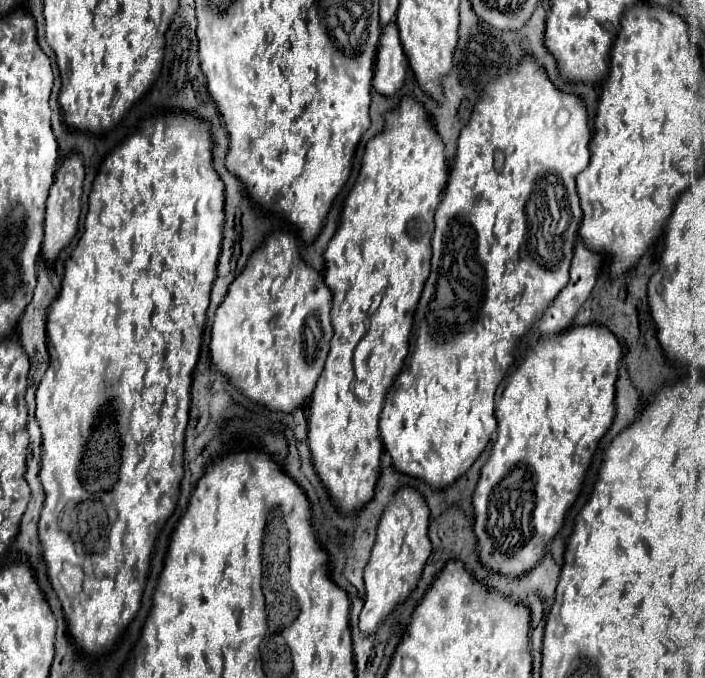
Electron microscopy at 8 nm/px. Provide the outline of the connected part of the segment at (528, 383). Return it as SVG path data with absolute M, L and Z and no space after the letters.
M590 324L590 326L572 326L568 330L564 330L562 334L554 334L554 338L540 338L524 356L524 362L508 376L506 380L506 388L502 392L502 396L496 400L496 420L498 420L498 436L496 442L492 446L492 454L488 458L488 462L484 464L482 472L480 472L480 480L478 486L474 490L472 496L472 504L474 504L474 532L480 544L480 560L506 576L522 576L526 574L530 568L534 568L538 564L538 560L542 558L546 544L558 534L558 530L562 528L564 522L564 514L566 510L574 504L578 492L580 492L580 484L584 480L584 474L590 466L592 454L596 452L596 446L600 442L600 438L606 434L606 430L612 424L614 418L614 384L618 380L618 366L622 360L622 346L618 342L618 338L604 326L598 324Z

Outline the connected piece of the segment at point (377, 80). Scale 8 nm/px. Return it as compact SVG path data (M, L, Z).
M390 22L388 26L382 28L382 36L378 42L374 80L372 80L374 90L384 96L392 96L404 84L406 66L408 58L400 44L398 28L394 26L394 22Z

